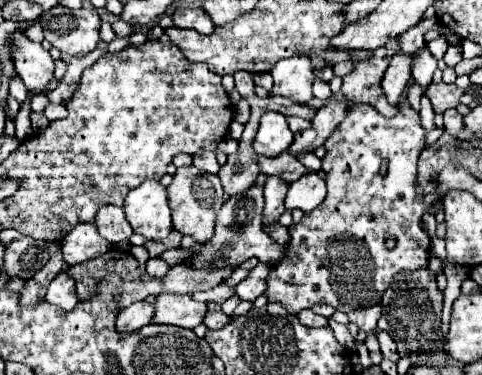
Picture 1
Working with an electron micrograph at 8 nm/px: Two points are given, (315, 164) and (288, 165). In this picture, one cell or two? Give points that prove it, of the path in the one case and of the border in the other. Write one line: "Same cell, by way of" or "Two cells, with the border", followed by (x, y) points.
Two cells, with the border (296, 156), (297, 159), (304, 166), (306, 166), (308, 170), (311, 171)

